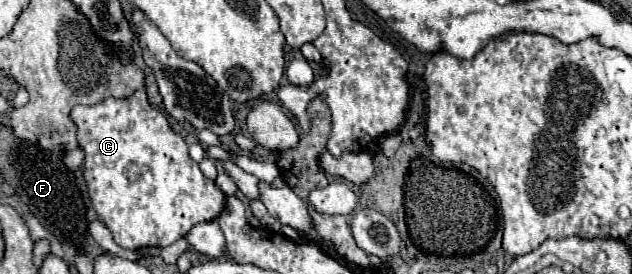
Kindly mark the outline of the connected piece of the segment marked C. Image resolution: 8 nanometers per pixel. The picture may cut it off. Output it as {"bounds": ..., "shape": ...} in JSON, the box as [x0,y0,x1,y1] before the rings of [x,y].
{"bounds":[70,92,226,250],"shape":[[[136,92],[126,100],[108,98],[96,106],[76,106],[70,116],[78,126],[80,148],[86,152],[84,178],[94,210],[122,248],[140,250],[148,246],[170,246],[186,236],[192,226],[218,218],[226,208],[226,194],[216,186],[216,182],[200,172],[198,162],[188,156],[188,144],[184,138],[170,128],[160,110],[148,104],[146,92]]]}

